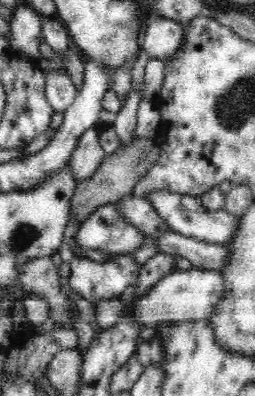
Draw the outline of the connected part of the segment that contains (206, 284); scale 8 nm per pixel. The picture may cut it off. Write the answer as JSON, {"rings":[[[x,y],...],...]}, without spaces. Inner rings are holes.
{"rings":[[[207,269],[173,271],[165,278],[157,280],[140,298],[123,302],[123,297],[111,298],[108,302],[99,302],[93,306],[94,316],[103,330],[111,329],[125,319],[140,320],[147,328],[157,323],[173,323],[185,320],[208,319],[213,313],[215,304],[224,296],[226,285],[220,273]]]}

